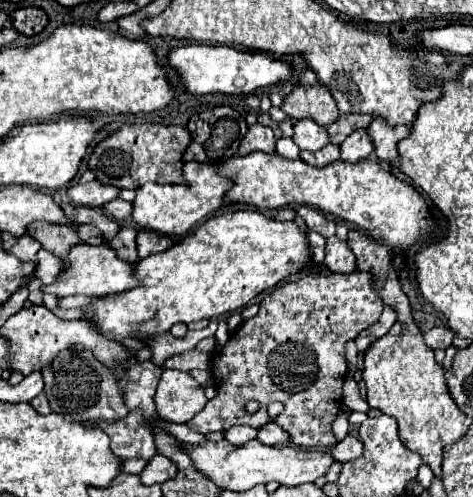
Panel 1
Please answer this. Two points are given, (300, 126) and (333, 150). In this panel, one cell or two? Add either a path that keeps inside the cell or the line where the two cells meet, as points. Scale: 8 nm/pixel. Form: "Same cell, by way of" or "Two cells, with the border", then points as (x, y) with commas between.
Two cells, with the border (300, 150), (312, 152), (319, 151), (319, 149), (323, 149), (323, 147), (325, 147), (325, 145), (328, 145), (330, 142)

